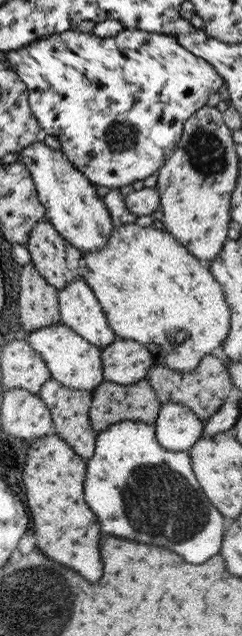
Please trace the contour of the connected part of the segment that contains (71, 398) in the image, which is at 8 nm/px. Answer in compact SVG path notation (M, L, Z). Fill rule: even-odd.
M50 377L40 387L37 396L44 403L45 407L49 409L54 435L65 441L80 459L84 461L91 459L96 434L90 426L88 417L91 393L72 391L72 389L62 387L60 383Z

